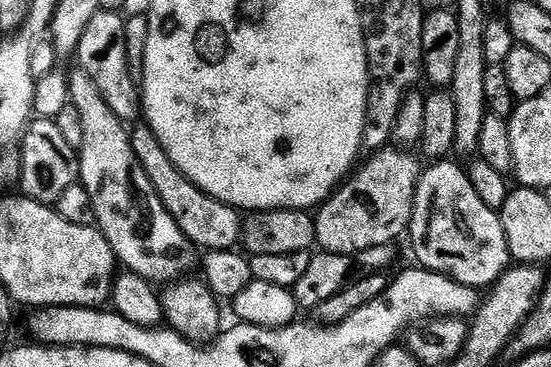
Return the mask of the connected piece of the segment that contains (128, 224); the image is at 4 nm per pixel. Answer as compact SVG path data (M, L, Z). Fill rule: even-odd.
M73 69L72 74L67 75L68 97L70 105L78 108L78 116L82 116L82 144L78 148L80 155L80 176L78 182L84 186L93 204L95 225L110 244L110 248L116 253L117 263L125 271L142 276L147 282L153 284L170 284L181 279L189 273L192 265L197 265L198 254L192 247L190 239L184 235L185 227L166 212L162 200L154 192L154 184L142 168L138 156L132 147L132 136L129 127L110 110L106 101L98 92L94 81L82 69Z

